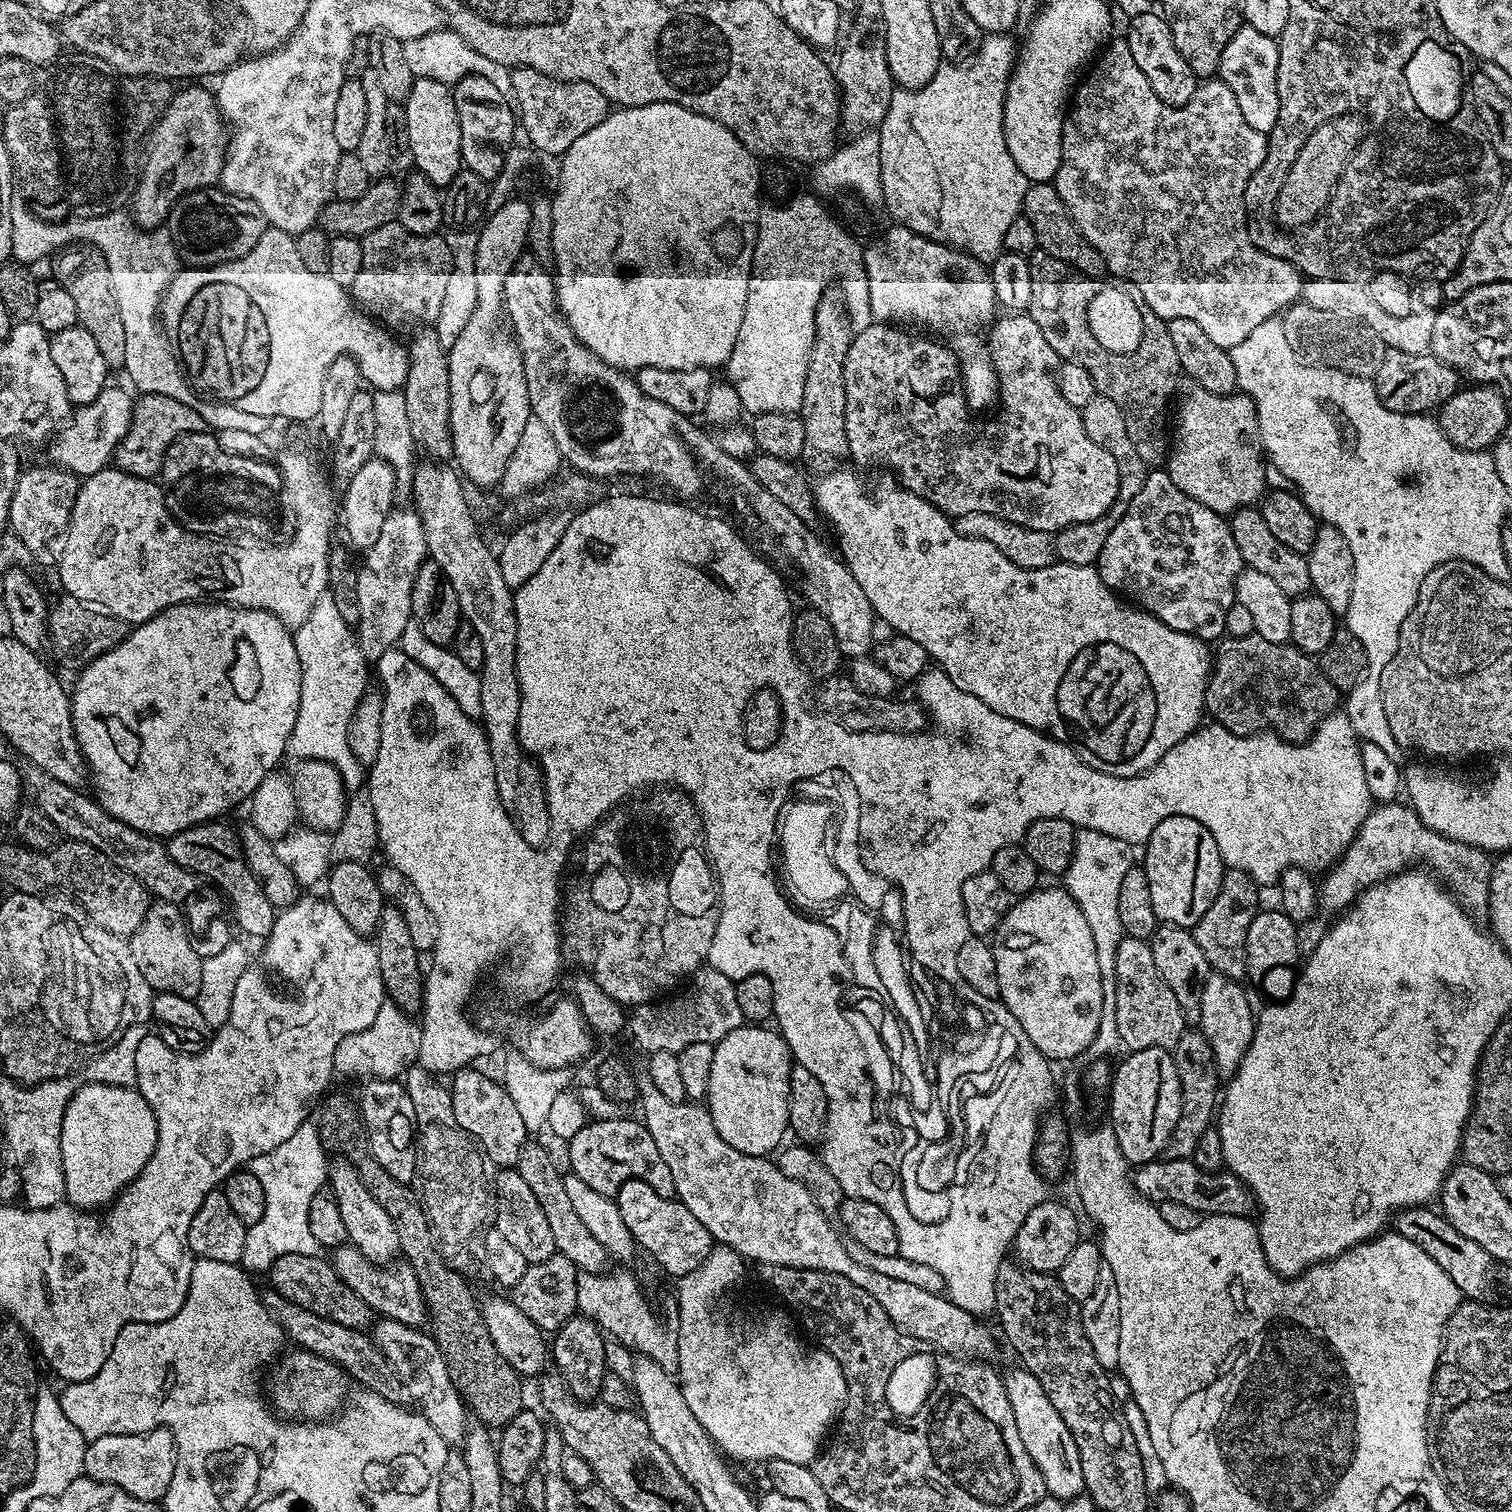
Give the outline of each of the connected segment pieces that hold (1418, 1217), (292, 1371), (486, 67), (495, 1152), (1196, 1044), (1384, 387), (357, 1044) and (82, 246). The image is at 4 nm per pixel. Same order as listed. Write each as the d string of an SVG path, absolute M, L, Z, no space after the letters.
M1431 1207L1405 1208L1394 1217L1394 1232L1397 1236L1405 1236L1410 1244L1422 1246L1426 1254L1442 1270L1446 1270L1448 1277L1454 1282L1457 1293L1465 1301L1478 1300L1481 1302L1495 1301L1496 1284L1498 1288L1498 1264L1493 1260L1478 1242L1466 1238L1466 1234L1458 1234L1454 1226L1439 1211L1431 1212Z
M296 1350L293 1356L283 1357L284 1365L272 1380L272 1400L275 1411L288 1418L299 1418L304 1422L327 1422L345 1407L349 1399L350 1377L338 1364L315 1352Z
M439 28L419 38L408 39L404 41L403 53L406 64L410 67L410 72L415 79L438 80L438 82L454 86L463 77L470 75L487 78L497 87L507 105L514 108L517 104L511 69L502 63L493 62L490 58L483 57L452 29Z
M478 1067L460 1068L451 1077L454 1118L458 1118L458 1126L462 1126L466 1134L478 1141L485 1156L497 1169L515 1168L518 1154L522 1154L522 1146L528 1143L530 1133L504 1084L499 1079L491 1080L486 1073L479 1072L476 1068Z
M1186 1030L1175 1048L1171 1049L1174 1066L1178 1070L1178 1082L1182 1086L1182 1110L1178 1126L1168 1139L1167 1159L1186 1160L1195 1154L1200 1139L1213 1127L1218 1112L1218 1101L1222 1096L1222 1077L1218 1062L1214 1062L1214 1046L1206 1042L1206 1034L1199 1030Z
M1389 348L1382 358L1382 366L1378 366L1374 383L1378 398L1386 410L1398 412L1401 416L1414 416L1439 410L1461 387L1462 377L1446 366L1446 362L1428 352L1408 354Z
M386 1002L378 1010L374 1022L366 1030L358 1030L358 1034L350 1034L338 1042L338 1050L334 1050L334 1069L337 1073L345 1072L348 1076L364 1076L374 1080L394 1080L403 1077L406 1069L417 1059L419 1049L420 1027L411 1015L404 1013L396 1004Z
M83 242L65 247L57 256L60 257L56 260L54 278L66 286L67 292L74 298L78 306L79 327L94 334L94 342L98 342L98 350L102 350L102 358L106 358L109 369L123 369L126 362L126 329L122 327L122 310L118 310L114 274L110 274L106 258L97 248Z

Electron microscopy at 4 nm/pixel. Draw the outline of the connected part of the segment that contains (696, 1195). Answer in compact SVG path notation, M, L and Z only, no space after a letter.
M647 1074L637 1079L636 1090L639 1107L644 1107L642 1122L650 1130L650 1138L654 1138L658 1154L662 1154L666 1166L670 1166L670 1174L674 1174L675 1199L684 1204L686 1210L690 1210L690 1214L694 1214L694 1218L698 1218L698 1222L706 1226L706 1230L710 1230L717 1245L732 1248L738 1255L743 1256L745 1261L755 1262L760 1266L790 1266L842 1274L842 1278L850 1278L854 1286L862 1286L862 1290L866 1290L866 1294L870 1294L870 1298L874 1298L874 1302L878 1302L878 1306L882 1306L882 1310L890 1314L890 1322L894 1322L894 1326L898 1326L898 1330L902 1330L905 1336L912 1336L917 1342L924 1343L925 1340L926 1343L941 1348L941 1353L957 1358L988 1358L995 1350L996 1344L992 1341L991 1334L976 1321L979 1319L973 1313L962 1310L962 1306L958 1306L945 1295L930 1290L918 1290L918 1286L913 1286L911 1282L898 1282L898 1278L889 1278L870 1270L867 1266L861 1266L859 1262L854 1262L837 1225L828 1221L831 1219L816 1205L810 1190L806 1190L802 1182L786 1178L786 1174L782 1174L779 1166L768 1156L742 1154L734 1150L730 1142L722 1142L703 1103L679 1104L670 1102L670 1098L662 1098L662 1094L658 1094L654 1082L650 1082Z

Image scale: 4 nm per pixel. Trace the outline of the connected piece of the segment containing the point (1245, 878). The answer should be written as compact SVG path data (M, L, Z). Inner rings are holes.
M1228 868L1224 874L1224 881L1218 890L1218 898L1202 914L1202 918L1191 929L1194 942L1206 954L1206 962L1212 972L1218 972L1231 980L1243 981L1248 974L1246 966L1246 930L1250 930L1250 922L1254 922L1257 912L1261 911L1260 892L1255 880L1242 870Z

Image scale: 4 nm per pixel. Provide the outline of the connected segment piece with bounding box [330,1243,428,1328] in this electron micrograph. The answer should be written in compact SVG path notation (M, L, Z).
M349 1243L335 1249L331 1253L330 1262L346 1282L346 1286L350 1286L383 1319L402 1322L411 1328L420 1328L428 1320L428 1308L424 1304L422 1286L418 1286L418 1278L414 1278L414 1270L407 1262L396 1262L391 1266L372 1264L366 1254L362 1254Z

